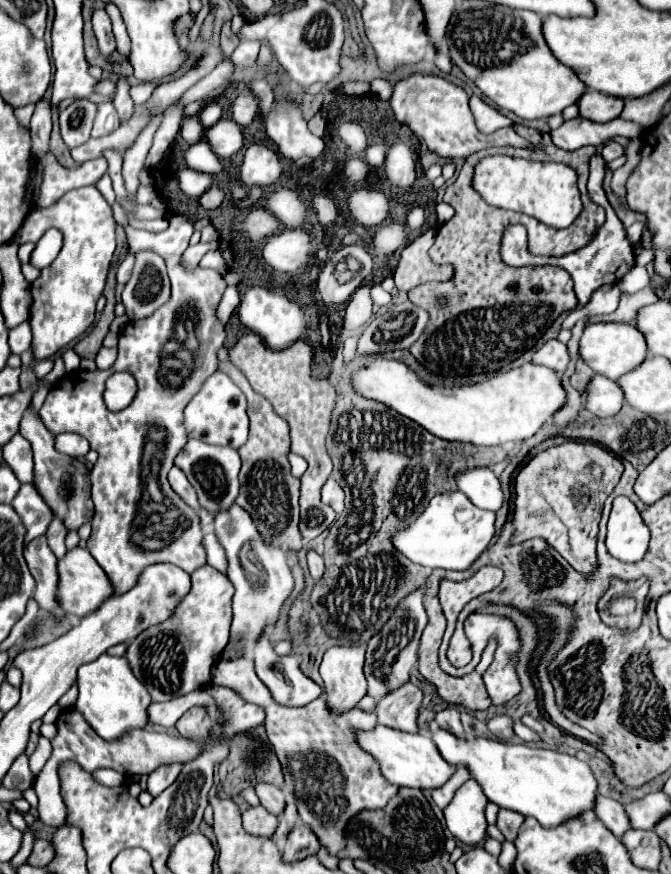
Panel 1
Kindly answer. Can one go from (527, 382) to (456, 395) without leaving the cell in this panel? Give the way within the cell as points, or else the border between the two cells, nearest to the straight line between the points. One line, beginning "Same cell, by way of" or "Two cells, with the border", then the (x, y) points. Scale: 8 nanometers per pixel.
Same cell, by way of (492, 400)

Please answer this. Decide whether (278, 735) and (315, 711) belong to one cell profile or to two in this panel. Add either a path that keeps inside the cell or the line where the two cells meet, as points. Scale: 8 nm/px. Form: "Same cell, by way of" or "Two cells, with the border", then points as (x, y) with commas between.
Same cell, by way of (283, 738)

